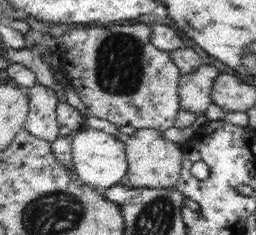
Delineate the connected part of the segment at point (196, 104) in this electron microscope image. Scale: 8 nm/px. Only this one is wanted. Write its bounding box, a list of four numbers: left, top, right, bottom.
[178,63,221,116]

